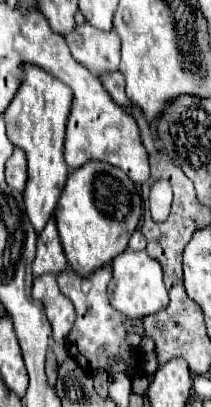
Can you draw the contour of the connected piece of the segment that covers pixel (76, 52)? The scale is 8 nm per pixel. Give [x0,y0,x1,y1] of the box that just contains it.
[66,23,120,77]

